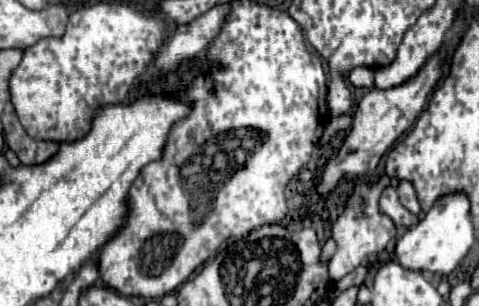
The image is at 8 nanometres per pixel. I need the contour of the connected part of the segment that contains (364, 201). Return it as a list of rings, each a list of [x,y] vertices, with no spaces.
[[[382,177],[376,185],[362,189],[362,193],[354,193],[350,199],[348,199],[348,205],[344,209],[344,213],[336,219],[334,227],[332,227],[332,237],[336,239],[338,243],[338,249],[334,253],[334,257],[330,259],[328,263],[328,271],[330,271],[330,283],[338,283],[344,275],[352,273],[360,263],[368,261],[368,259],[374,259],[378,253],[384,251],[384,247],[388,245],[390,239],[396,237],[396,227],[392,223],[392,219],[384,213],[380,213],[378,209],[378,197],[382,193],[384,187],[390,185],[390,179],[388,177]]]

